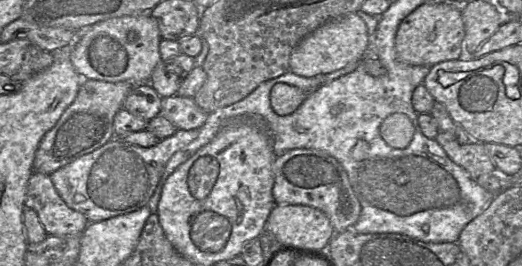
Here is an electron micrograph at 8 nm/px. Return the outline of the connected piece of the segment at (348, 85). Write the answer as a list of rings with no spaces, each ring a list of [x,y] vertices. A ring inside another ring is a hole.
[[[371,51],[371,52],[369,52],[368,56],[365,59],[362,58],[361,60],[349,63],[347,66],[345,66],[339,70],[333,71],[328,74],[316,75],[314,77],[302,77],[302,76],[298,76],[298,75],[294,74],[291,71],[288,71],[279,77],[276,77],[276,78],[273,78],[271,80],[261,83],[252,93],[250,93],[247,97],[240,100],[239,102],[236,102],[236,103],[226,106],[226,107],[219,108],[219,109],[213,111],[212,113],[210,113],[206,123],[199,129],[198,137],[195,140],[193,140],[192,142],[190,142],[187,146],[185,146],[181,150],[177,151],[168,161],[166,168],[164,170],[164,173],[163,173],[163,175],[155,189],[155,192],[148,202],[147,206],[150,208],[151,212],[157,213],[158,203],[161,198],[163,186],[166,183],[168,177],[180,165],[182,165],[185,161],[187,161],[189,158],[194,156],[201,148],[203,148],[208,143],[210,143],[214,139],[214,137],[219,133],[221,128],[226,124],[226,122],[228,122],[228,121],[251,121],[251,122],[256,123],[256,125],[258,125],[259,127],[261,127],[263,130],[265,130],[268,133],[268,135],[271,138],[273,151],[276,156],[282,155],[283,153],[285,153],[289,150],[294,150],[294,149],[317,149],[317,150],[326,152],[327,154],[329,154],[330,156],[332,156],[336,160],[338,160],[338,162],[345,169],[347,176],[348,176],[348,180],[350,182],[350,185],[351,185],[351,187],[352,187],[352,189],[353,189],[355,195],[357,196],[357,198],[360,202],[360,205],[361,205],[360,217],[359,217],[358,221],[355,223],[355,225],[351,228],[354,231],[356,231],[357,233],[360,233],[360,234],[399,233],[399,234],[404,234],[404,235],[414,237],[416,239],[419,239],[419,240],[422,240],[425,242],[458,243],[458,240],[459,240],[459,237],[460,237],[460,234],[461,234],[463,228],[470,221],[472,221],[477,216],[479,216],[489,206],[489,204],[494,199],[495,194],[493,194],[493,193],[487,191],[486,189],[484,189],[483,187],[481,187],[476,182],[476,180],[474,180],[465,169],[463,169],[461,166],[459,166],[455,162],[453,162],[448,157],[448,155],[443,150],[443,148],[436,142],[435,138],[429,139],[426,136],[424,136],[424,134],[421,132],[421,129],[420,129],[418,121],[417,121],[418,113],[414,110],[414,108],[412,106],[411,99],[412,99],[412,94],[413,94],[414,89],[418,85],[423,84],[423,81],[426,78],[426,76],[428,75],[431,67],[413,66],[413,65],[406,64],[398,59],[396,52],[395,52],[395,56],[394,56],[395,62],[393,62],[394,72],[392,72],[391,74],[386,73],[385,75],[380,76],[380,77],[375,77],[375,76],[369,75],[365,70],[365,63],[368,60],[368,58],[380,58],[380,56],[379,56],[379,53],[376,54],[376,57],[373,56],[372,51]],[[277,83],[289,84],[289,85],[298,87],[304,91],[308,91],[308,95],[307,95],[306,99],[303,101],[303,103],[300,105],[300,107],[290,115],[280,116],[280,115],[276,114],[271,107],[270,92],[271,92],[272,87]],[[394,113],[405,114],[406,116],[408,116],[408,118],[411,120],[411,122],[413,124],[414,135],[413,135],[413,138],[412,138],[410,144],[406,148],[401,148],[401,149],[392,148],[383,140],[383,138],[380,135],[381,123],[383,122],[383,120],[385,118],[387,118],[389,115],[394,114]]]

